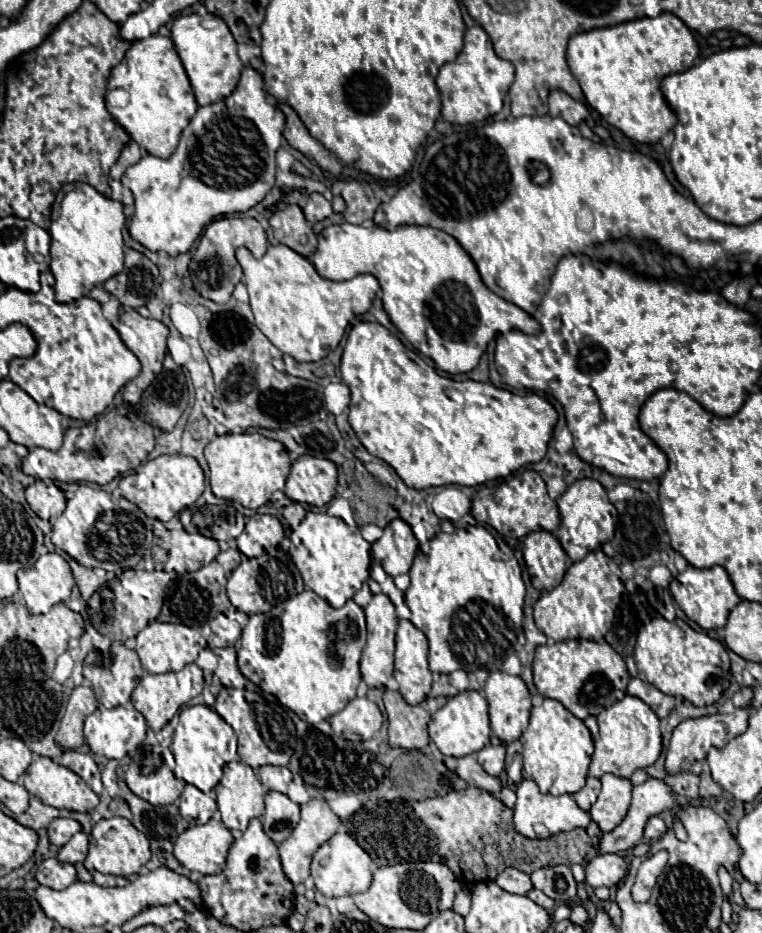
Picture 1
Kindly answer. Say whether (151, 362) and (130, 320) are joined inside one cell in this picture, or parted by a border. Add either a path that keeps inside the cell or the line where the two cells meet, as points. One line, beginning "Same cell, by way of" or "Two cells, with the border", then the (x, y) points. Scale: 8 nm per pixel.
Same cell, by way of (151, 348)

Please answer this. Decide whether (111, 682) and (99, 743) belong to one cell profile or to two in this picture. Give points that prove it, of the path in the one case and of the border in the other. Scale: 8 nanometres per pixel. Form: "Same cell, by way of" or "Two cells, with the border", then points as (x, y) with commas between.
Two cells, with the border (100, 704), (104, 705), (106, 708), (115, 708), (116, 706), (125, 706), (130, 704)

